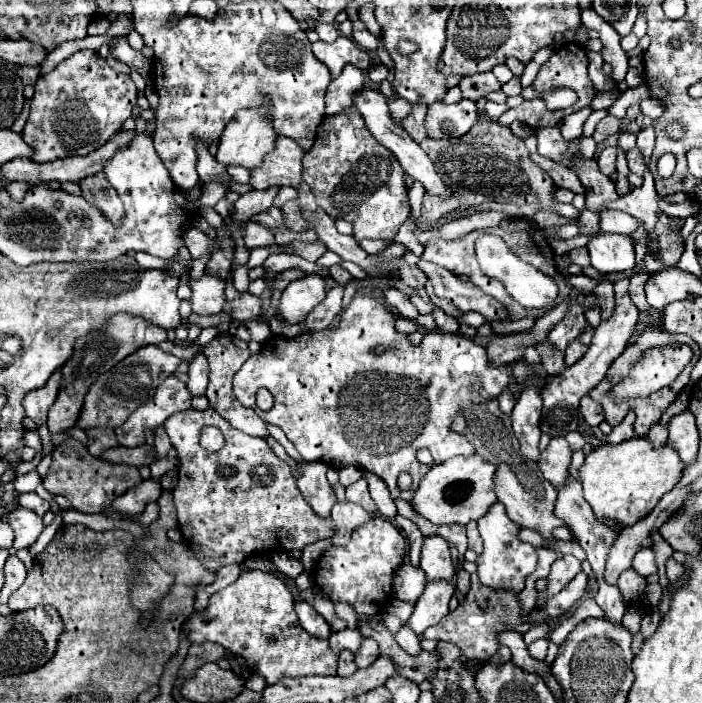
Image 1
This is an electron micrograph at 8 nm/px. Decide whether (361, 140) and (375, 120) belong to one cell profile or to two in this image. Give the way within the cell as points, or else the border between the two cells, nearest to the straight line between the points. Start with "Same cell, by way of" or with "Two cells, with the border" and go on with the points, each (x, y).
Two cells, with the border (353, 105), (358, 108), (359, 115), (363, 116), (363, 123), (366, 123), (366, 128), (370, 130), (371, 135), (389, 150)

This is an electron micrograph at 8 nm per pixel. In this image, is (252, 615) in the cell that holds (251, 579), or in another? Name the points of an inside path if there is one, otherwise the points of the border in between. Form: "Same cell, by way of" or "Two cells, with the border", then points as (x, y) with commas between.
Same cell, by way of (248, 597)

